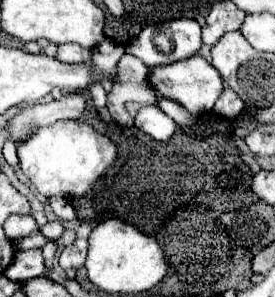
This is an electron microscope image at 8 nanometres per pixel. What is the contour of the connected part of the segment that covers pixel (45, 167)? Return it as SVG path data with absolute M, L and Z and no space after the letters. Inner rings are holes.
M75 120L55 122L37 130L27 142L17 146L19 166L25 176L37 186L41 194L51 196L75 196L85 194L91 188L91 182L115 162L117 146L107 136L95 132L89 124L79 124Z

